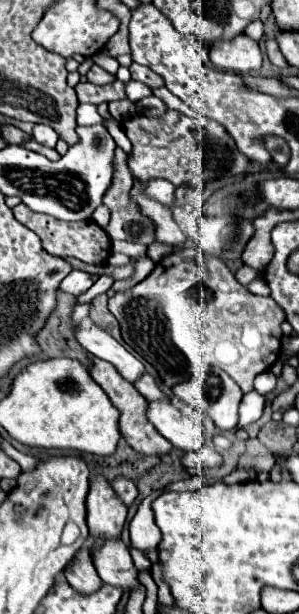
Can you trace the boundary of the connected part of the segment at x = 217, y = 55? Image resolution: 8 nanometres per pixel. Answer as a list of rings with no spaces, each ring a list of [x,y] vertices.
[[[245,34],[233,38],[231,42],[221,42],[211,48],[211,64],[225,72],[253,74],[261,68],[259,44]]]

